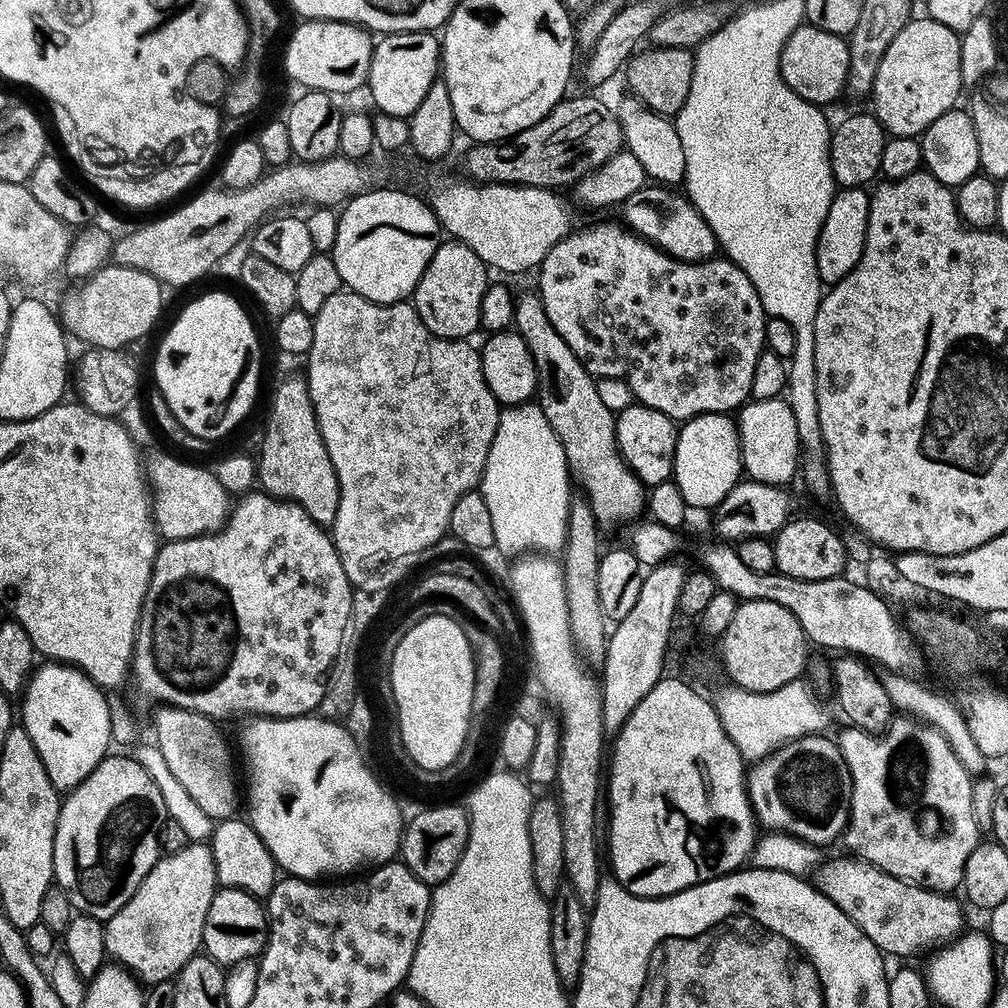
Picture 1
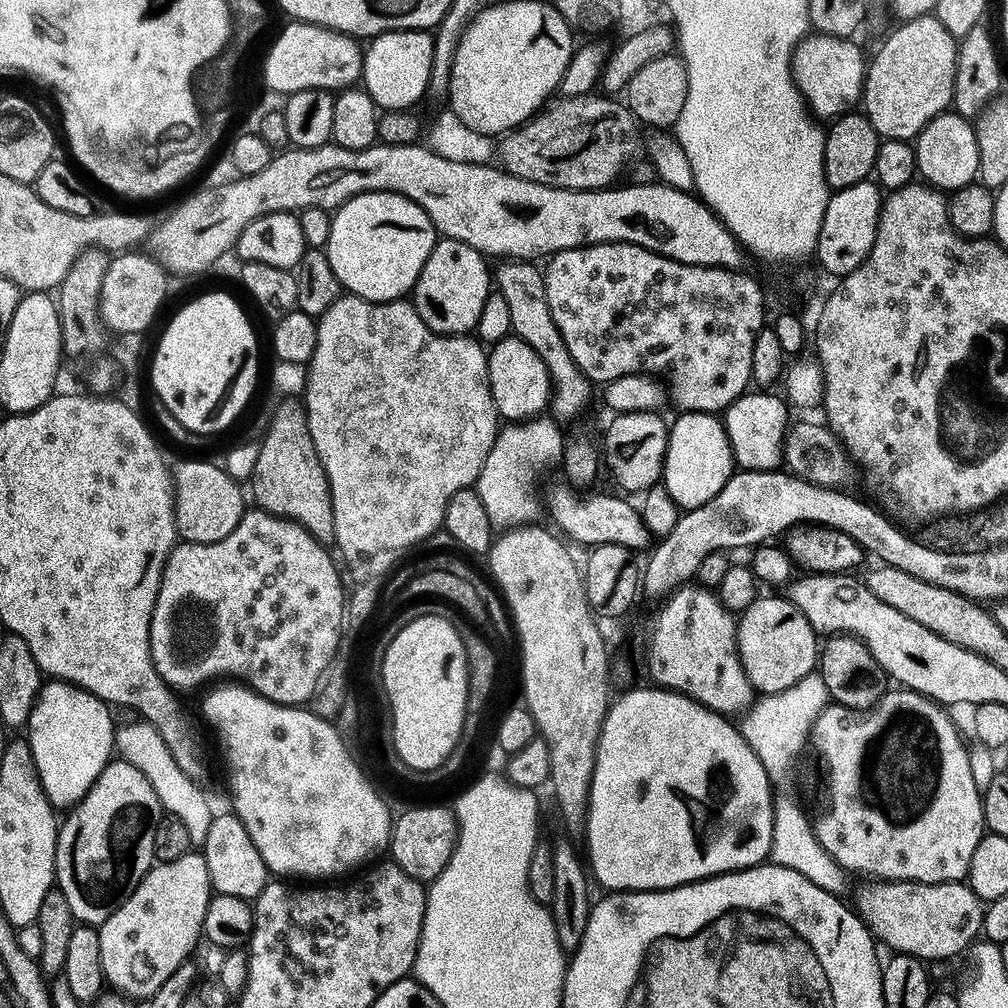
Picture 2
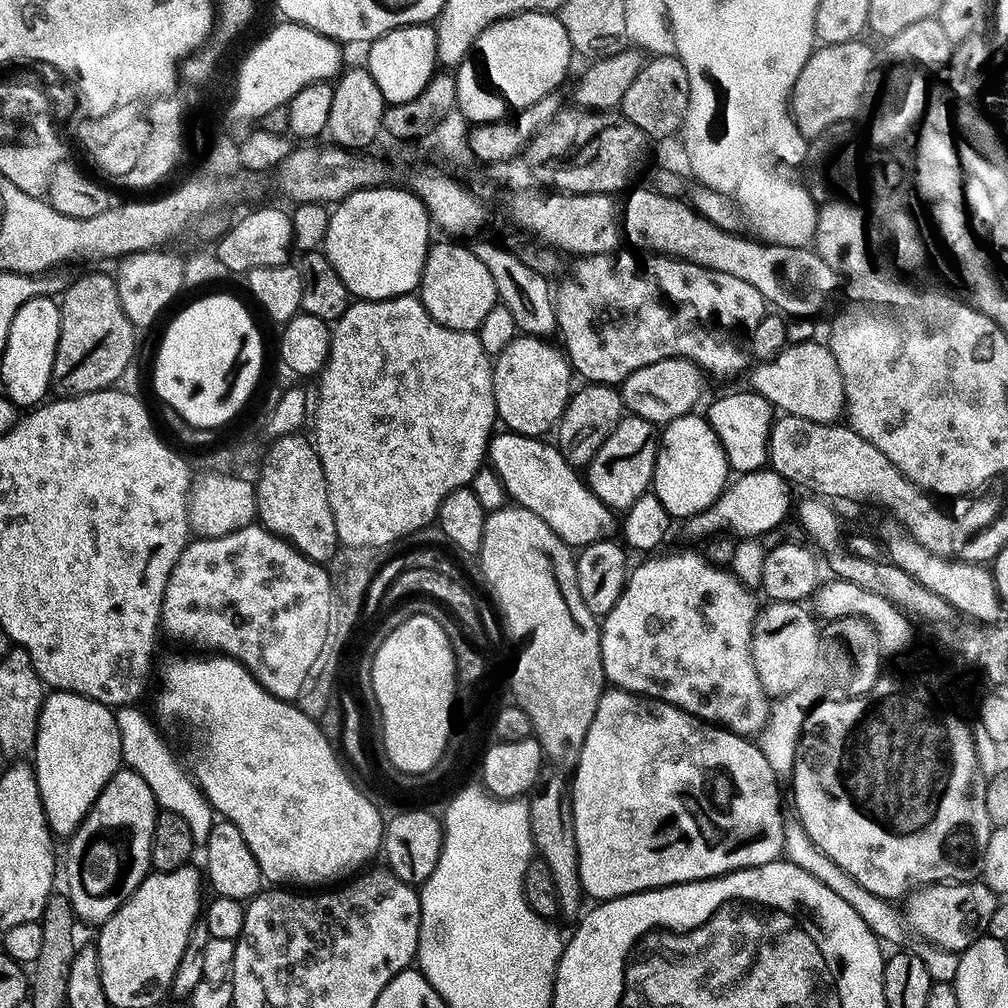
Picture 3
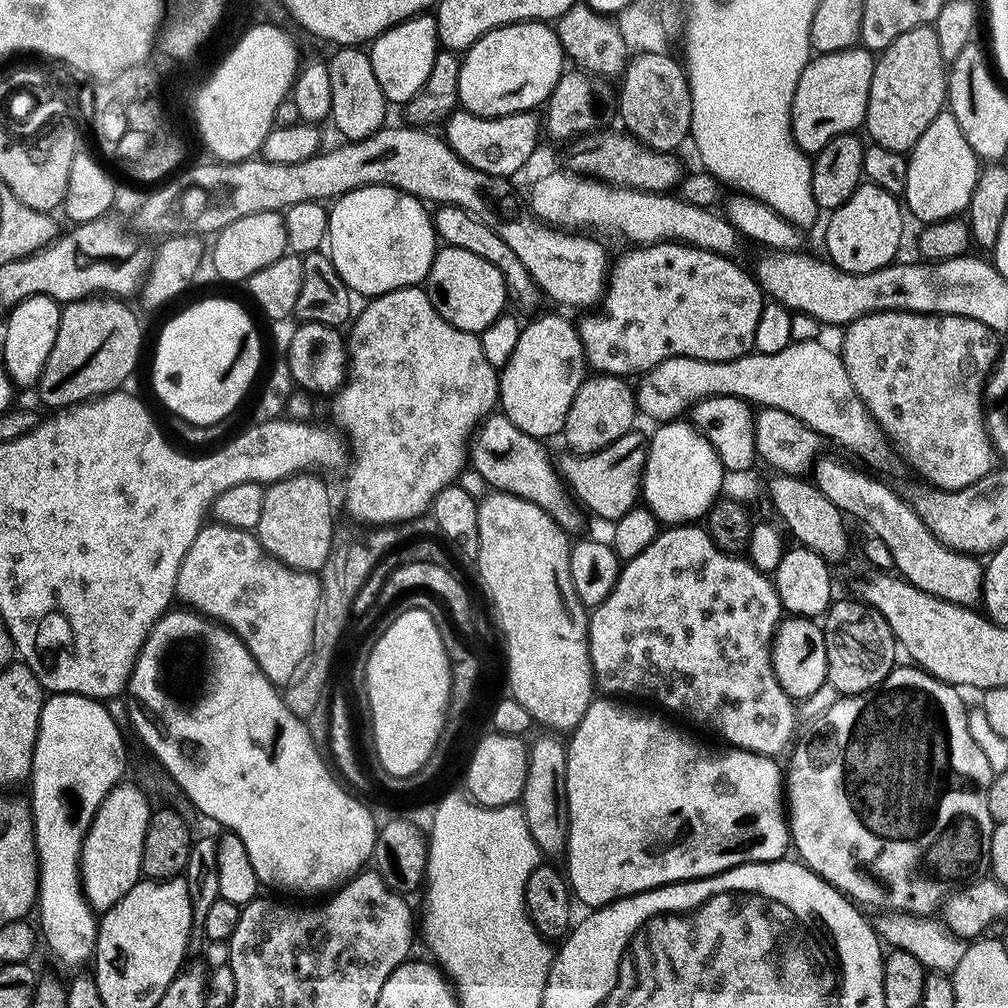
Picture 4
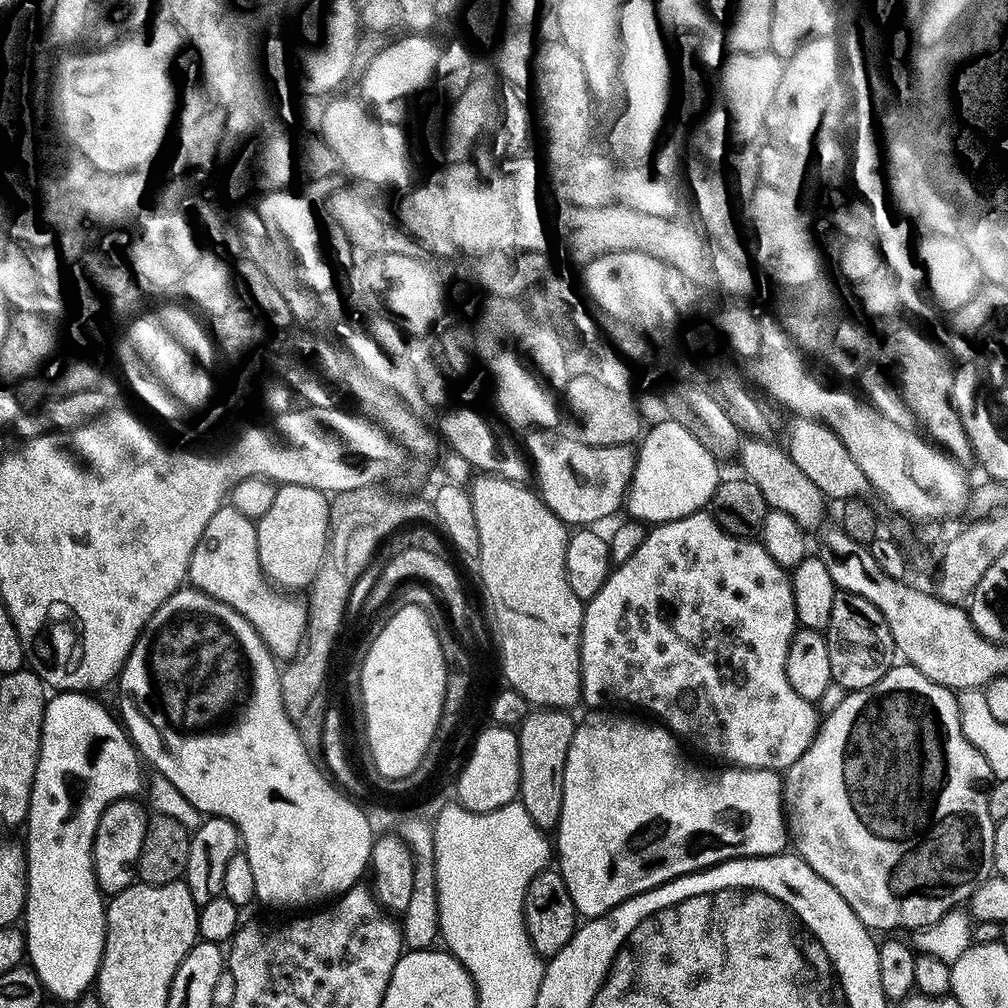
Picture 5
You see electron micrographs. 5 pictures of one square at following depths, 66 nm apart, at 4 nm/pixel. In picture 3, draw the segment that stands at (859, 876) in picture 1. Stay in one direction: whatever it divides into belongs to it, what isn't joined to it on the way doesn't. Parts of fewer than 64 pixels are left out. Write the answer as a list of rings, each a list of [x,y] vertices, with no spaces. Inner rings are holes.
[[[945,882],[926,884],[908,893],[902,904],[902,915],[907,931],[923,943],[936,948],[961,953],[975,940],[985,935],[998,905],[997,893],[991,892],[982,882]]]

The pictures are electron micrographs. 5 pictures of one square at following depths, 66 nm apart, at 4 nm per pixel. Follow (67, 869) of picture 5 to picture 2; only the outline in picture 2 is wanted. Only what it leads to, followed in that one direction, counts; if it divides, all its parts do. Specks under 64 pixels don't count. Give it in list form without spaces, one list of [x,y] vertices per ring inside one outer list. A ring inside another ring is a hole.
[[[49,679],[41,687],[40,699],[26,725],[26,739],[34,754],[38,778],[53,808],[71,809],[113,759],[114,723],[108,712],[109,705],[103,700],[63,680]]]

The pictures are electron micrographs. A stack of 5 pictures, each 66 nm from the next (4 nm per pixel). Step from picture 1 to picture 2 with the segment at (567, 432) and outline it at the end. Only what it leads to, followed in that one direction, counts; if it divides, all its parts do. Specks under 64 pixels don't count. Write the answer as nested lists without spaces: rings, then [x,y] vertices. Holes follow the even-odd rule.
[[[500,262],[494,268],[494,284],[506,298],[506,306],[510,309],[510,326],[519,340],[524,340],[542,358],[552,382],[550,412],[557,421],[572,420],[592,400],[593,381],[588,379],[566,350],[566,342],[562,342],[562,334],[558,334],[558,326],[554,326],[554,314],[550,314],[550,302],[546,302],[546,286],[544,273],[532,262]]]

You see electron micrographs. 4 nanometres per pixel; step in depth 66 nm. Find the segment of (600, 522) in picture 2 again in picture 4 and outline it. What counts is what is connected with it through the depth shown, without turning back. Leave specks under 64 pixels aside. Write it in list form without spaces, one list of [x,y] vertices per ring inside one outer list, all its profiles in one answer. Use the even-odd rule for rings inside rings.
[[[489,414],[475,429],[470,441],[470,468],[484,479],[489,489],[506,494],[514,494],[518,498],[526,498],[526,502],[534,502],[558,526],[569,534],[575,534],[584,524],[585,513],[578,507],[570,495],[563,476],[560,475],[554,456],[544,449],[543,439],[526,434],[508,416]]]

